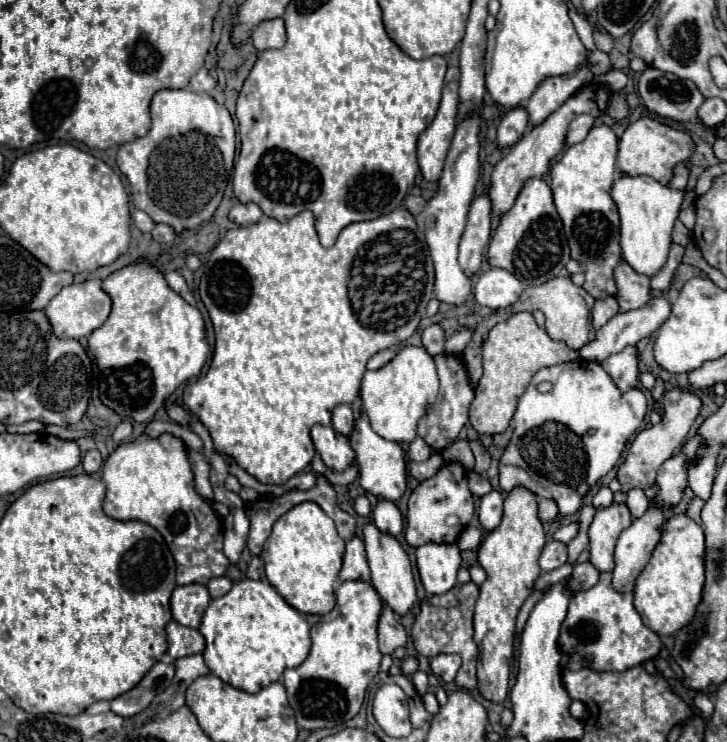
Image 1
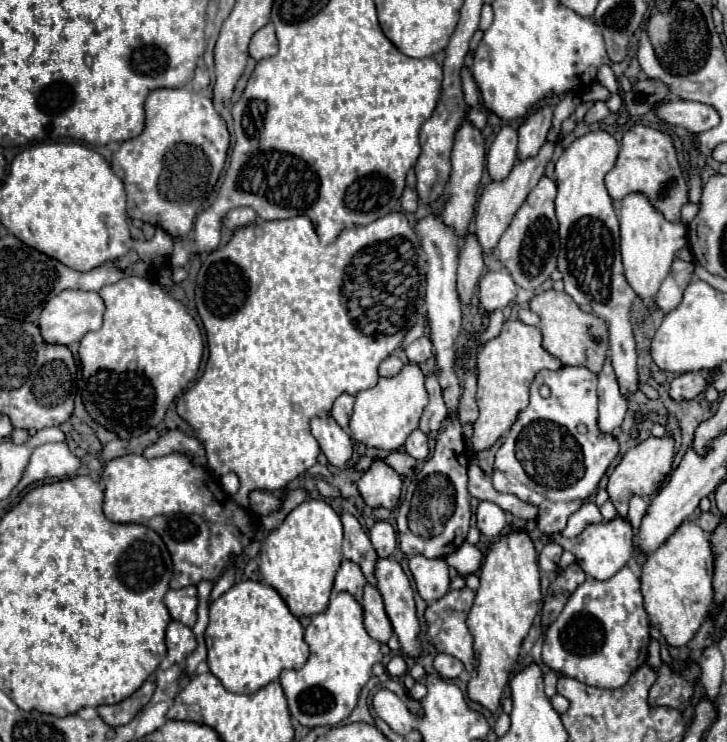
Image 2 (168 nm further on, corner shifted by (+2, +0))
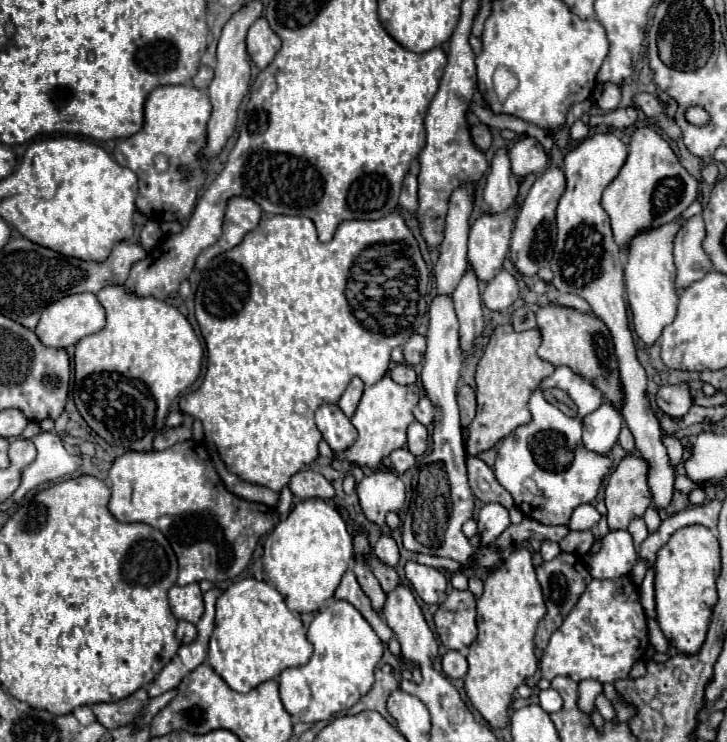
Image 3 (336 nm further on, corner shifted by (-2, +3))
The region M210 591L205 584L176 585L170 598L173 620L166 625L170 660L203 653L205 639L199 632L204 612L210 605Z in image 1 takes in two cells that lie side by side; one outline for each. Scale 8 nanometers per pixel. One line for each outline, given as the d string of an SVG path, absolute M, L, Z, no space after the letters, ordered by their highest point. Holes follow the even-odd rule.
M205 584L176 585L170 598L174 621L188 628L199 629L210 601L210 591Z
M173 619L168 622L165 630L168 642L166 656L172 656L170 660L176 661L177 658L203 653L206 642L199 629L182 626Z

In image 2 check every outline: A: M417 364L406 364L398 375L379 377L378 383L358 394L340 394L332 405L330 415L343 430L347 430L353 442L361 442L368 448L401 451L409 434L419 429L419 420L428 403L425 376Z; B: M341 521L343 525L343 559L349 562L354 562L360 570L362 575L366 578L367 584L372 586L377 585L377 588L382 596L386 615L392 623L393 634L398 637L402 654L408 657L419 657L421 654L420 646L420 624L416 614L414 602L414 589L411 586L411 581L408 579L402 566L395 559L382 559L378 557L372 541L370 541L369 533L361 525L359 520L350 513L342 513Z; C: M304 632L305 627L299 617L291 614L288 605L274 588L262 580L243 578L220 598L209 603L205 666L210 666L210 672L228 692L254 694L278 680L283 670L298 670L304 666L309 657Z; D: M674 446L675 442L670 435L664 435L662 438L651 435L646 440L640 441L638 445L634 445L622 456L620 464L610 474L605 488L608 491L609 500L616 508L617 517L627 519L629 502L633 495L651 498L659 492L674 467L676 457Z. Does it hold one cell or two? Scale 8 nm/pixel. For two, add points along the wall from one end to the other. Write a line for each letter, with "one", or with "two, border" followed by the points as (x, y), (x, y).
A: two, border (355, 395), (347, 423), (348, 430)
B: two, border (378, 557), (374, 566), (374, 577), (377, 584)
C: one
D: one

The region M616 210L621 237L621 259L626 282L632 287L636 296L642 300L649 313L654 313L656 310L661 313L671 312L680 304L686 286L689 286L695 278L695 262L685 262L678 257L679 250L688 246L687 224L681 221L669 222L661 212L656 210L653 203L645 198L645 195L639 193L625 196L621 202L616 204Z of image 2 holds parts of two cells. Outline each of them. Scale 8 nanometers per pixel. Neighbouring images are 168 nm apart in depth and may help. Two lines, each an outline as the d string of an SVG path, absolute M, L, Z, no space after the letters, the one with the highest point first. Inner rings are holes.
M631 193L616 204L620 229L620 251L626 282L632 287L636 296L642 300L649 313L657 310L655 301L662 282L671 270L674 257L679 250L688 246L687 224L669 222L661 212L656 210L645 195Z
M677 256L674 257L671 270L659 288L655 298L657 310L668 313L680 304L686 286L695 278L695 262L685 262Z

